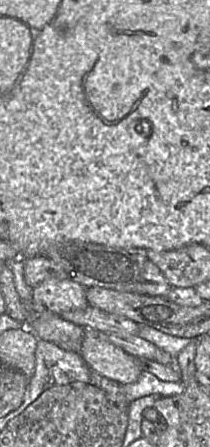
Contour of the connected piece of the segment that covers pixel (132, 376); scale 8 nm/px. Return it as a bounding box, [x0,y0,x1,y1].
[80,328,143,385]

